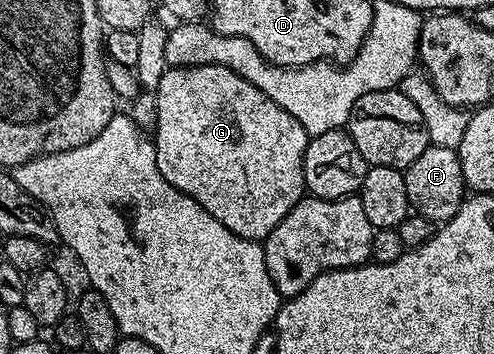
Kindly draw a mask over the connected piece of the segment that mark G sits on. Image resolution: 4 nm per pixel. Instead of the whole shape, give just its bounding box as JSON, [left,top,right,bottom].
[152,65,307,241]

